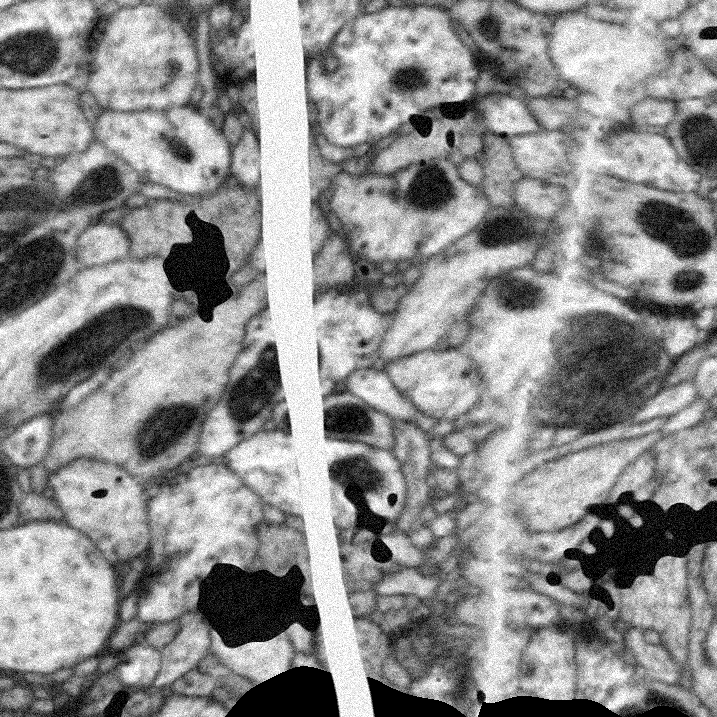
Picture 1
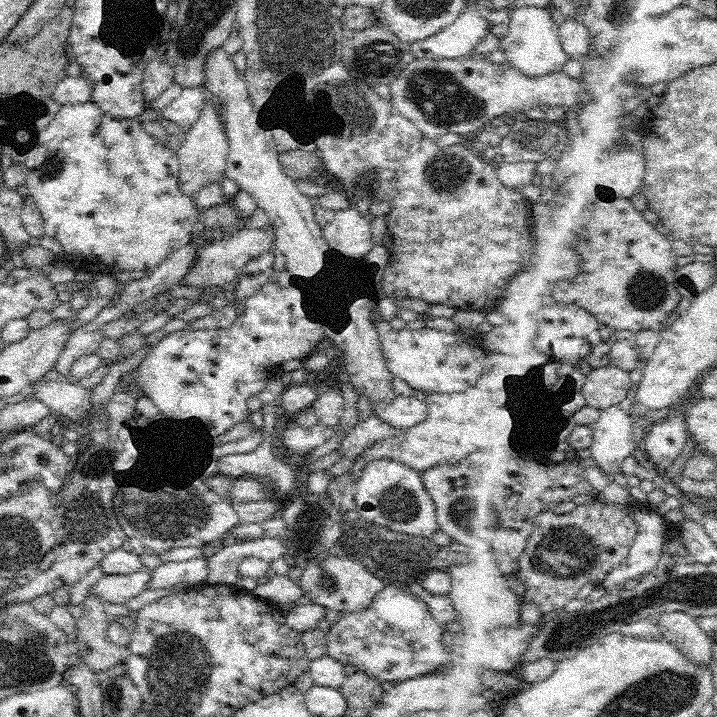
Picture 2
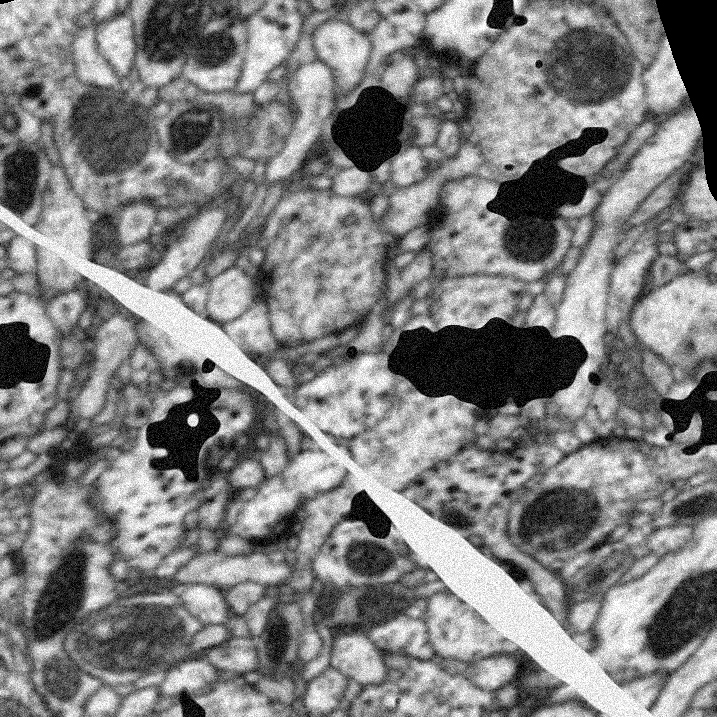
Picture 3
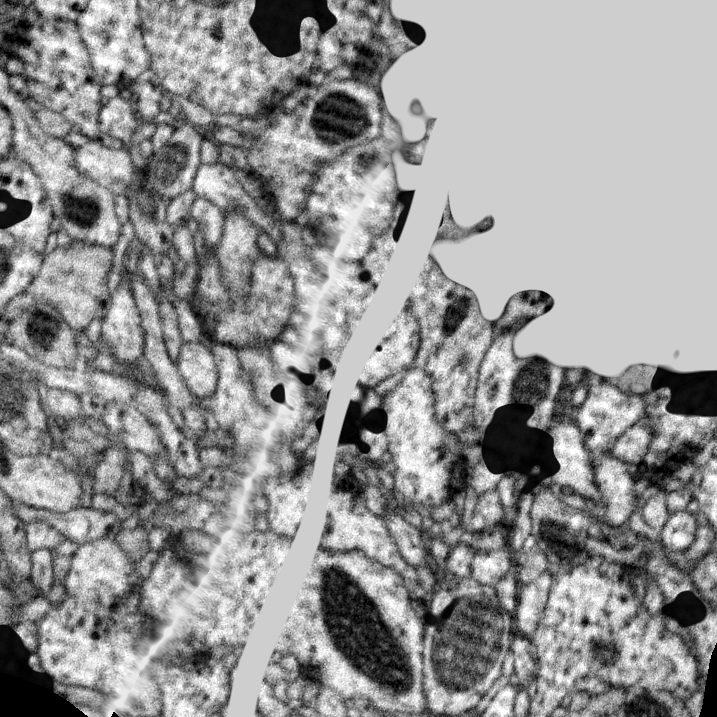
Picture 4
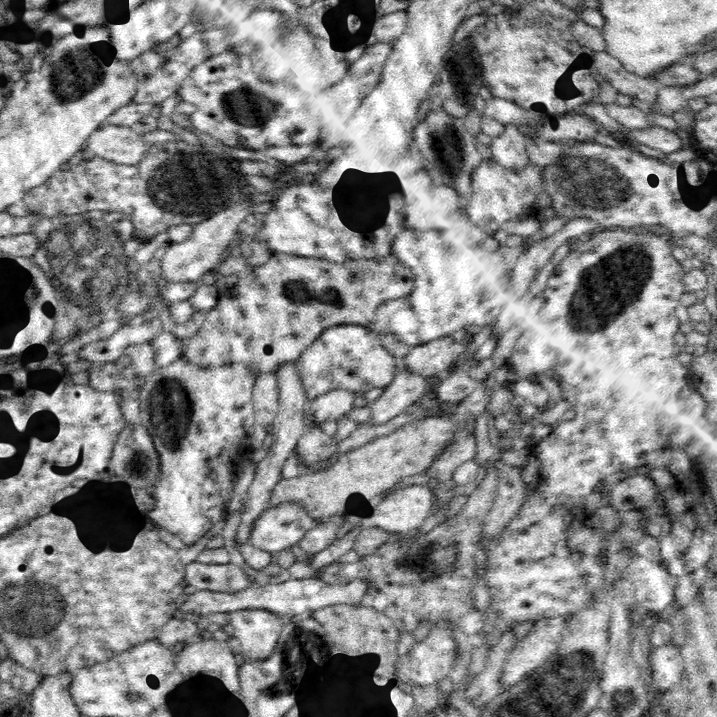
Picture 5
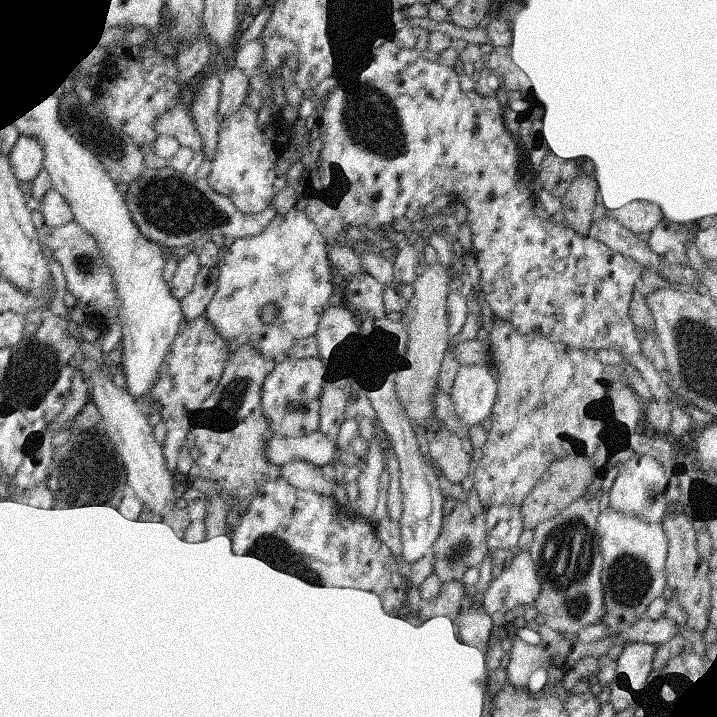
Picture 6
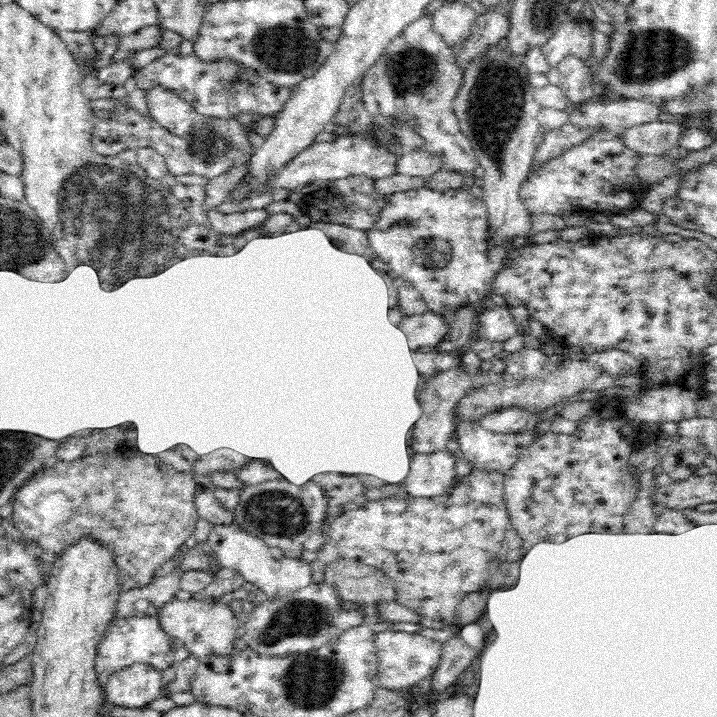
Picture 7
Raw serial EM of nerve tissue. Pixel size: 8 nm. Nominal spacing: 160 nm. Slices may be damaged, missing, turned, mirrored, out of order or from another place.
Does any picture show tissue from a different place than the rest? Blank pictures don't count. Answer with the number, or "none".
1

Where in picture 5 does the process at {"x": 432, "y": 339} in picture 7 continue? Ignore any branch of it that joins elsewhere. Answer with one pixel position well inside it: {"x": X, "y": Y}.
{"x": 432, "y": 358}

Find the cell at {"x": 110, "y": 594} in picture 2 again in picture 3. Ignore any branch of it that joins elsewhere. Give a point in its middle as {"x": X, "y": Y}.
{"x": 141, "y": 702}

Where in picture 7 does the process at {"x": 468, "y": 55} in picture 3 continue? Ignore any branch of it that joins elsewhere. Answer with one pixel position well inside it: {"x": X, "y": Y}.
{"x": 140, "y": 639}

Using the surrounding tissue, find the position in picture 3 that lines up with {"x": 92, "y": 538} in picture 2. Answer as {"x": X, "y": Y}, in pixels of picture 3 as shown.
{"x": 74, "y": 687}

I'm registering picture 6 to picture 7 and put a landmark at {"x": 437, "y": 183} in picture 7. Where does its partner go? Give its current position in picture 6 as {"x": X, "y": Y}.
{"x": 205, "y": 283}

